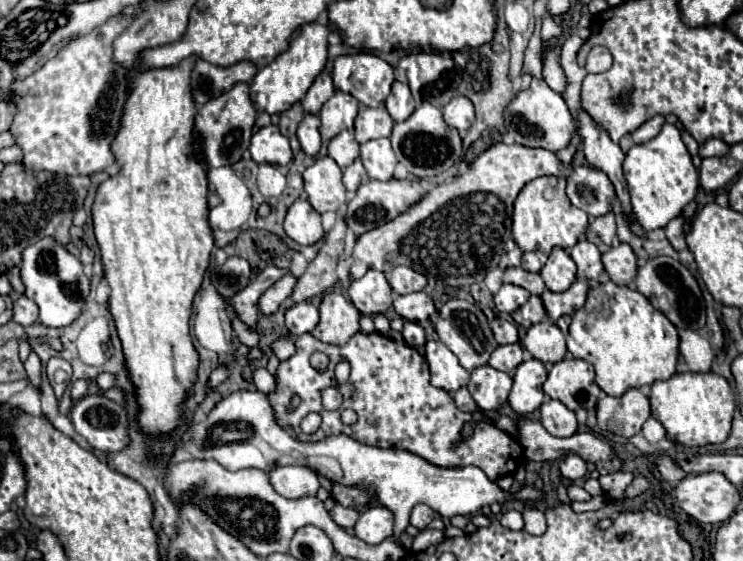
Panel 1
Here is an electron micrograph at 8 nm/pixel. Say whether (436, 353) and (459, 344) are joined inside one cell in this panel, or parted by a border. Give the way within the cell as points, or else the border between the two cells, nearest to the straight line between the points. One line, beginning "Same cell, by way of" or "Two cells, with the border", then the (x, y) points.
Two cells, with the border (439, 341), (442, 341), (443, 345), (446, 345), (451, 350), (451, 353), (455, 354), (460, 364), (471, 373)

